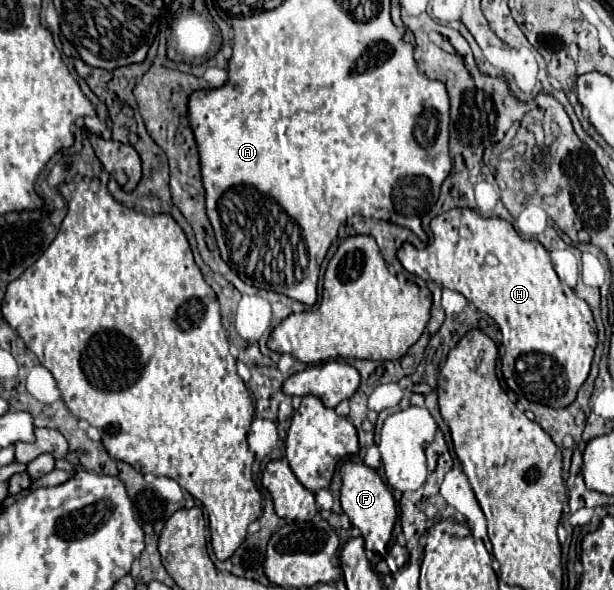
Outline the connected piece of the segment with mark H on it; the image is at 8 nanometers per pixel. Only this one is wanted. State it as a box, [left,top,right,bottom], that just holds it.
[398,207,598,409]

